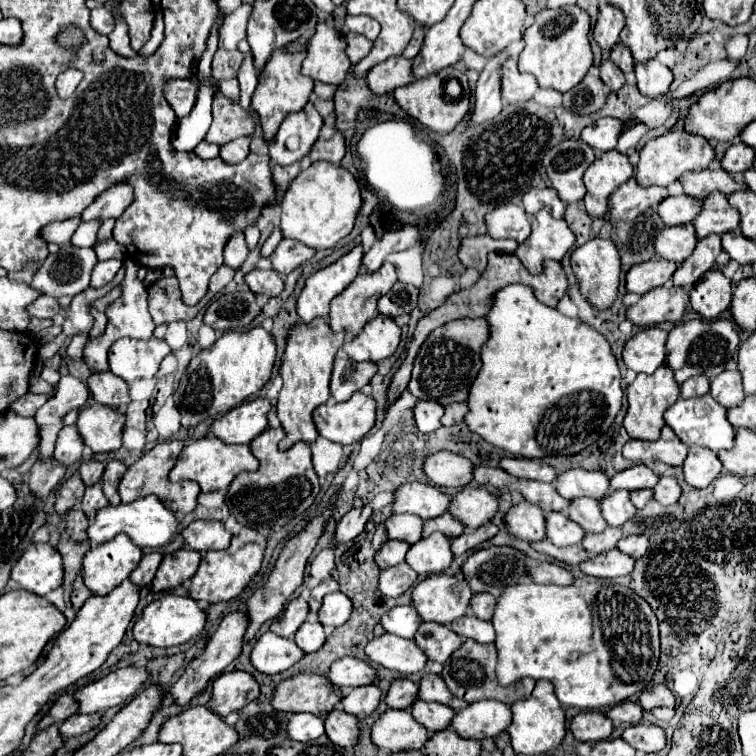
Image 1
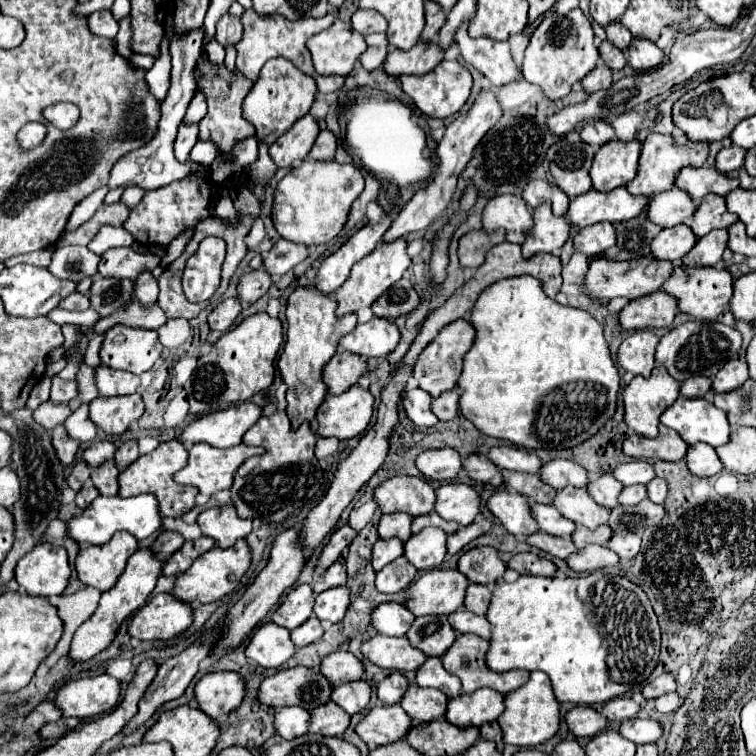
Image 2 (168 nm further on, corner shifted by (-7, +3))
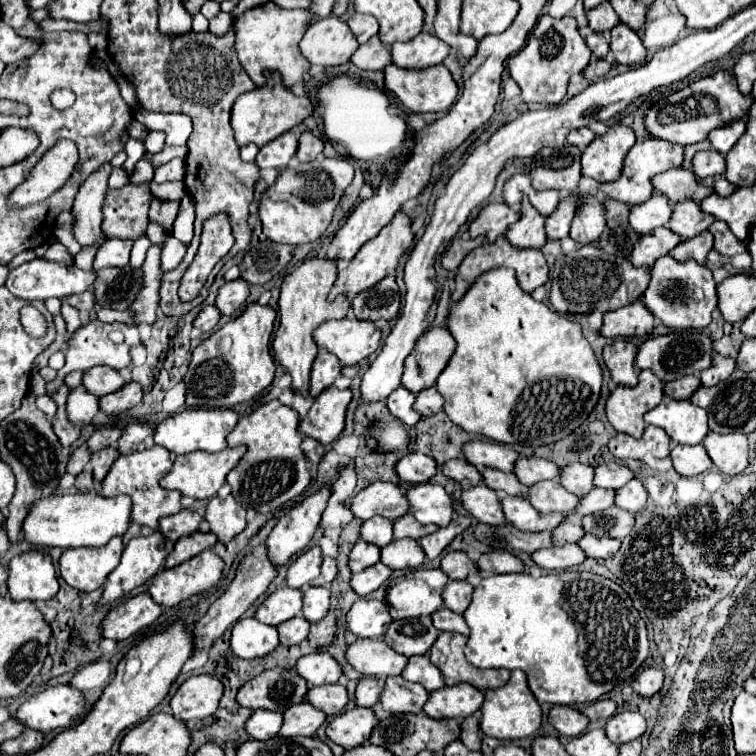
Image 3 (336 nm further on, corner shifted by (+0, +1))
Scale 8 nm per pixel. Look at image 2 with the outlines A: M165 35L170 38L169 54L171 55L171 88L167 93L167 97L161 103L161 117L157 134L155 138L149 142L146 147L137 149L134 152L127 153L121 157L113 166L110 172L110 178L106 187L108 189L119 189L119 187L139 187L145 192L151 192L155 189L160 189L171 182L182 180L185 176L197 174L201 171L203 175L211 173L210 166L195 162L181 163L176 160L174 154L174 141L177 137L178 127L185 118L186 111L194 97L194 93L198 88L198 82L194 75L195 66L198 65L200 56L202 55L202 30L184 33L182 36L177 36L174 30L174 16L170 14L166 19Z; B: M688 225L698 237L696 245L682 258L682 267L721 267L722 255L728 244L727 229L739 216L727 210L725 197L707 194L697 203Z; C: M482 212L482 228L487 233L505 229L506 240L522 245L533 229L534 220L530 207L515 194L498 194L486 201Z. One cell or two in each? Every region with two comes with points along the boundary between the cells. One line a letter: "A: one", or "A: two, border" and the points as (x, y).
A: one
B: two, border (726, 229), (713, 228), (698, 238)
C: one

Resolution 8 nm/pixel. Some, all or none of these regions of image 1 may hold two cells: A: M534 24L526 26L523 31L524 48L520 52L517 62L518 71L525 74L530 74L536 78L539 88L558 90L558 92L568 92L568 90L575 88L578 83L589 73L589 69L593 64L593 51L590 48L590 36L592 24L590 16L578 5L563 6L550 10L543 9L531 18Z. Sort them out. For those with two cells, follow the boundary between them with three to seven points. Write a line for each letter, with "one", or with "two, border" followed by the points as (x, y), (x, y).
A: one

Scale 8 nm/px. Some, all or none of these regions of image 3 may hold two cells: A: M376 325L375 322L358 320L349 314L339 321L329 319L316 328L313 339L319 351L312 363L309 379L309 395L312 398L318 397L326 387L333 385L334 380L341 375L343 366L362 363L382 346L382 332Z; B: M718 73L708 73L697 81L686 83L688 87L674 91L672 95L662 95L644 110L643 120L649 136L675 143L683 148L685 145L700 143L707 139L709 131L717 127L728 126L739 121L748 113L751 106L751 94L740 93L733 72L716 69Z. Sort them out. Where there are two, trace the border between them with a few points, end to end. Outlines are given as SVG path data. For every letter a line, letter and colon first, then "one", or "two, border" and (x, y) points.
A: two, border (319, 348), (323, 347), (331, 352), (342, 366)
B: one

